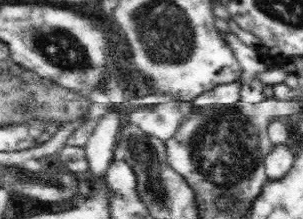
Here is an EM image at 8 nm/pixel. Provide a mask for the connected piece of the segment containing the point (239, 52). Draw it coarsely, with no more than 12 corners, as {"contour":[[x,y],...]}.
{"contour":[[235,35],[225,37],[242,68],[241,102],[267,100],[257,49]]}

